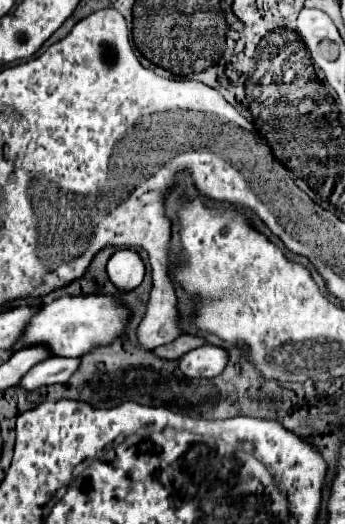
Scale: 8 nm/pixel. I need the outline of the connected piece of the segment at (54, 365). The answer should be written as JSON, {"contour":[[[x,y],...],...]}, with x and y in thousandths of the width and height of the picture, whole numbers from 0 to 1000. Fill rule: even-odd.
{"contour":[[[148,679],[107,698],[96,698],[67,721],[61,737],[72,744],[101,744],[113,737],[159,733],[159,729],[194,729],[212,710],[229,702],[235,687],[229,683],[183,683],[183,679]]]}

